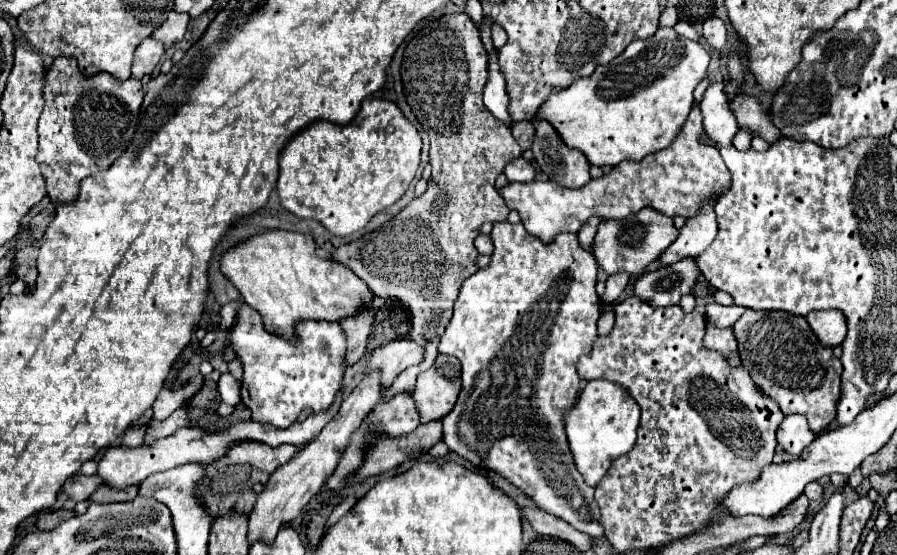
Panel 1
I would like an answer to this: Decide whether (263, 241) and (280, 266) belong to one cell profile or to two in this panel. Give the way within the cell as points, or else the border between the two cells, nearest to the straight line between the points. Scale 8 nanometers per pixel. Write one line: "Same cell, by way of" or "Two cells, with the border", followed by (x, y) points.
Same cell, by way of (265, 255)

